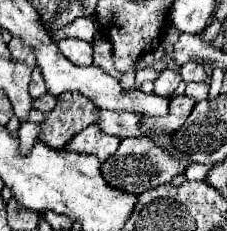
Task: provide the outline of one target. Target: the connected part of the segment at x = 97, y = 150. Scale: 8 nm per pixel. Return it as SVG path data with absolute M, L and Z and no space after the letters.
M96 124L84 128L82 132L78 132L68 144L68 150L74 152L84 152L84 154L96 154L100 162L104 162L108 156L112 156L116 152L120 144L120 138L110 136L106 132L102 132Z

